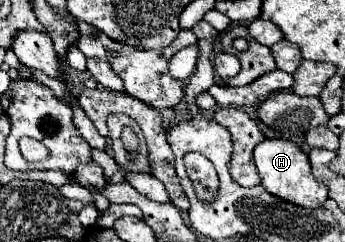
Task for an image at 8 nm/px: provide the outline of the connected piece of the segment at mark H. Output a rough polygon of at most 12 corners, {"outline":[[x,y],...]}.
{"outline":[[290,139],[254,149],[262,187],[316,209],[328,189]]}

